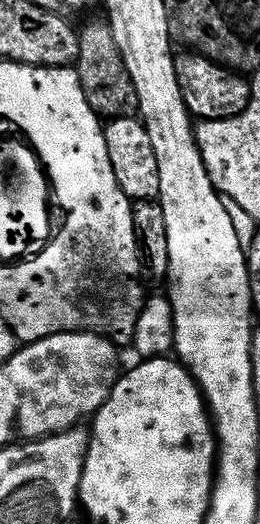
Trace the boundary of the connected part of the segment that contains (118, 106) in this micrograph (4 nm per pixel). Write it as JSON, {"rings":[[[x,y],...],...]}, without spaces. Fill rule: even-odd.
{"rings":[[[107,22],[88,23],[79,28],[80,56],[76,58],[74,67],[80,72],[82,89],[86,93],[86,101],[96,110],[101,120],[131,119],[140,110],[138,89],[134,89],[134,81],[126,69],[126,61],[122,61],[122,53],[114,41],[114,33]]]}

